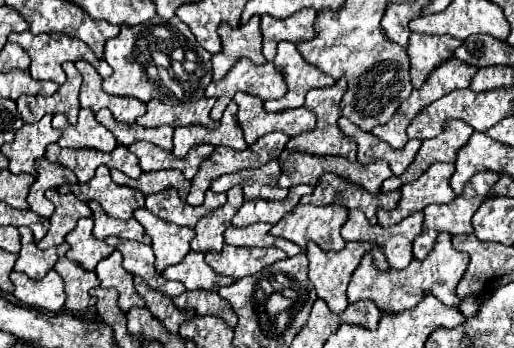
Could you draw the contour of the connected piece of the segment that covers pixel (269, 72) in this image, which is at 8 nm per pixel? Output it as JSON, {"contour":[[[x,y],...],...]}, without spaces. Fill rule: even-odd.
{"contour":[[[240,58],[222,80],[216,80],[206,88],[206,96],[216,96],[216,104],[210,112],[212,120],[222,118],[226,106],[240,90],[258,96],[260,100],[270,100],[284,96],[288,88],[284,76],[272,62],[258,66],[252,64],[248,58]]]}

